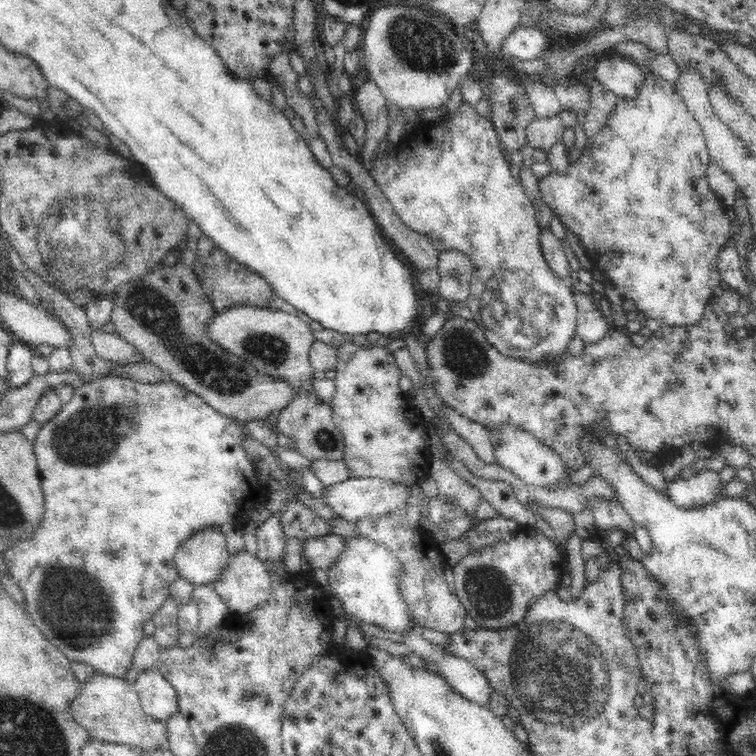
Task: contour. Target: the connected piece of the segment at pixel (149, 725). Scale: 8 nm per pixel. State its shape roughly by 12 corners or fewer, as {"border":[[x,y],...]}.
{"border":[[96,673],[74,700],[93,740],[170,751],[134,683]]}

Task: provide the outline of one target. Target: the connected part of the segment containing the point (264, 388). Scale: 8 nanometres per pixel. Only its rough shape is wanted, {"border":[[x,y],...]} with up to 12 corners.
{"border":[[192,264],[118,286],[115,332],[246,423],[299,384],[262,373],[208,328],[220,313]]}

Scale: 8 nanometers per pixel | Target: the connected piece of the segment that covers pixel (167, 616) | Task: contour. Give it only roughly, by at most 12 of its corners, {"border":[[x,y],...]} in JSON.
{"border":[[169,594],[150,618],[161,648],[178,646],[179,604]]}

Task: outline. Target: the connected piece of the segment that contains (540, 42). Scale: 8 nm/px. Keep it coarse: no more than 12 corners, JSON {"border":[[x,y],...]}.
{"border":[[520,27],[502,42],[507,56],[542,59],[549,49],[540,27]]}

